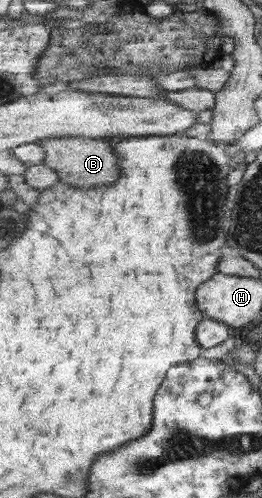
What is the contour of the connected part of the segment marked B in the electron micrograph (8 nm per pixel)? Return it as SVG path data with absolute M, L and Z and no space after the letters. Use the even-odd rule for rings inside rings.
M54 137L39 140L45 150L44 163L52 167L60 175L61 182L69 185L81 185L85 189L89 187L101 187L101 185L113 185L121 177L119 159L113 151L113 142L92 137Z

